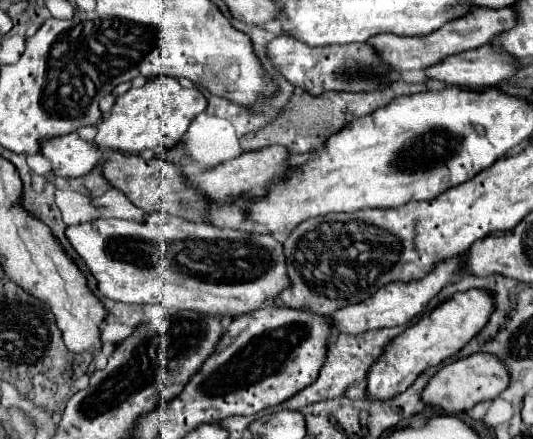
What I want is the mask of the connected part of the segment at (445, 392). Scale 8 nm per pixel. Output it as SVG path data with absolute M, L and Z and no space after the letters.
M477 352L473 356L443 366L425 386L423 398L427 404L441 406L447 414L451 414L451 412L469 410L473 408L473 404L497 398L505 390L505 386L509 386L509 372L505 370L505 364L495 354Z

